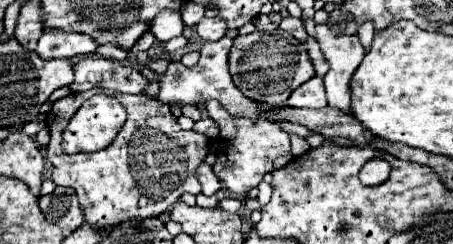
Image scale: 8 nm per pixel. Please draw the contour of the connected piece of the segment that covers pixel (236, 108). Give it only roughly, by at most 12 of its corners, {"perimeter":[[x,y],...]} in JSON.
{"perimeter":[[232,39],[204,43],[188,69],[170,63],[158,99],[204,105],[232,115],[270,119],[240,93],[228,73]]}

